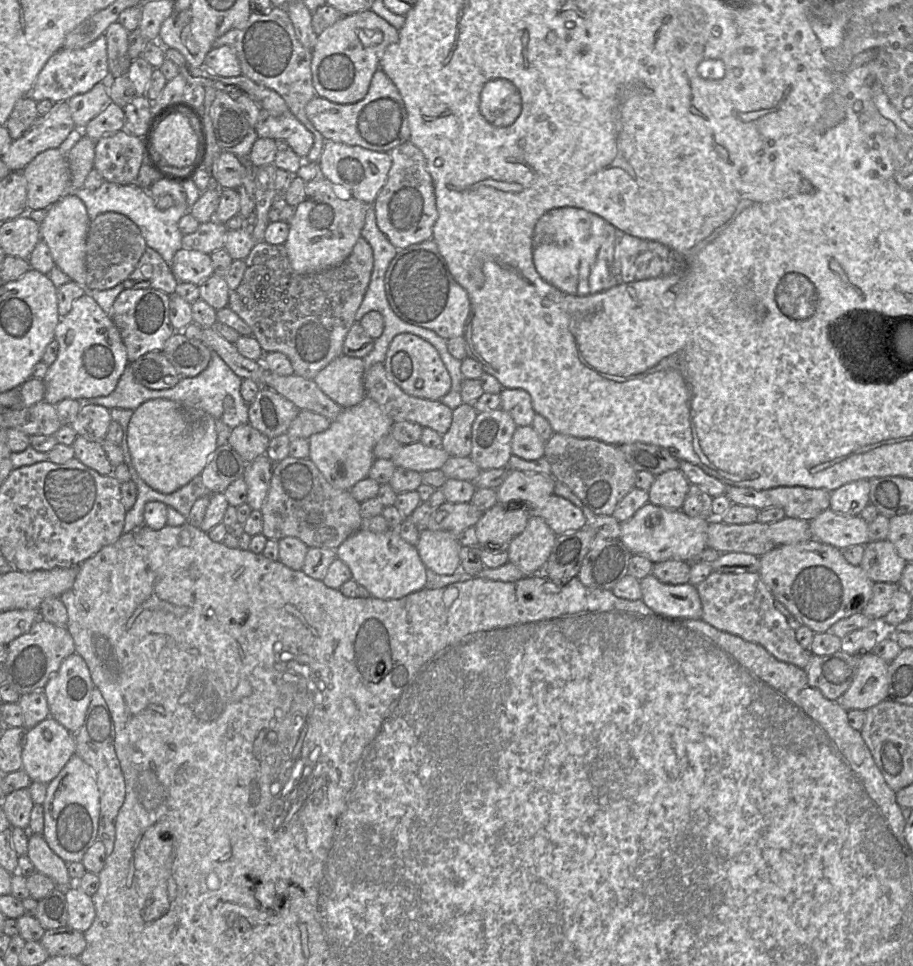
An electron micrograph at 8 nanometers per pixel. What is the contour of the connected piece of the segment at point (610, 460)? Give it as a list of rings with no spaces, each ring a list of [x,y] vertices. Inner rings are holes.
[[[554,432],[545,443],[544,457],[551,466],[551,476],[565,484],[596,515],[612,515],[617,504],[635,487],[636,471],[617,445]]]

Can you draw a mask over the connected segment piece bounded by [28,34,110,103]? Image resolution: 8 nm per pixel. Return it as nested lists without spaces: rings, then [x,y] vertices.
[[[102,34],[89,46],[78,49],[60,49],[54,53],[37,76],[28,96],[36,102],[49,99],[53,103],[64,102],[71,97],[91,90],[99,82],[110,79],[107,59],[106,36]]]

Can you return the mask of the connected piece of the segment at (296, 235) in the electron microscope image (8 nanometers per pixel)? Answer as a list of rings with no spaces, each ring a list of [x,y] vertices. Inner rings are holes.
[[[326,178],[306,182],[305,199],[295,207],[284,246],[291,267],[299,274],[316,273],[340,265],[361,237],[366,211],[373,204],[353,197],[343,200],[335,194],[333,185]]]

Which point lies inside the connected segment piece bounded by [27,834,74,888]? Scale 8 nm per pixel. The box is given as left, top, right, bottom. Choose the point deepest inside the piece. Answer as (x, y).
(46, 861)

